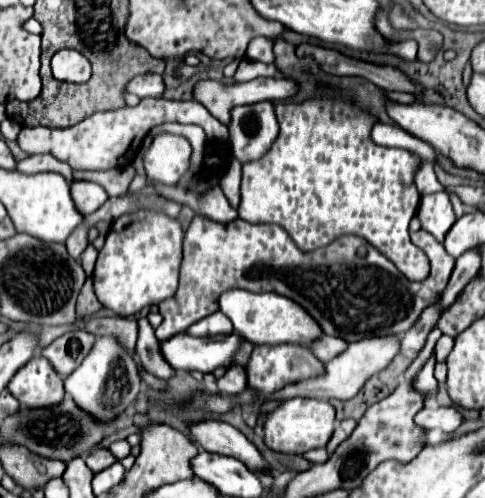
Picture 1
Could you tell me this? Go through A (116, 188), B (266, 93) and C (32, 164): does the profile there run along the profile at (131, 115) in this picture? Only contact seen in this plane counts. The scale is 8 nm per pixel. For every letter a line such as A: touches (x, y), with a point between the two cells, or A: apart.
A: touches (95, 170)
B: touches (209, 112)
C: touches (55, 156)

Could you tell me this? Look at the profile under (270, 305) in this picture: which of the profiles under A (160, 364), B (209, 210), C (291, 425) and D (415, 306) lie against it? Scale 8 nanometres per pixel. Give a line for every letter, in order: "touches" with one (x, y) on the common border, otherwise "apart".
A: apart
B: apart
C: apart
D: touches (274, 293)

